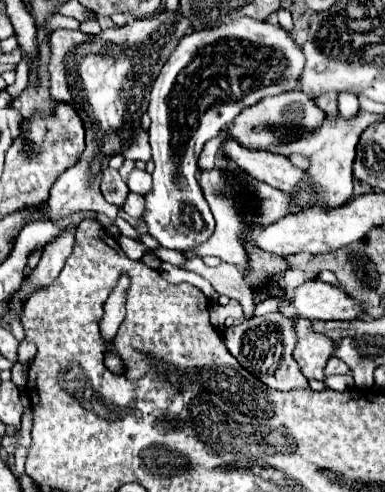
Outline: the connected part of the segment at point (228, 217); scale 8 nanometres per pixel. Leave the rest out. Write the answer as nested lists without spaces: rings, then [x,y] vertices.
[[[218,168],[214,170],[206,170],[202,172],[202,178],[200,178],[200,184],[202,184],[202,192],[204,192],[204,198],[208,200],[210,204],[210,210],[214,214],[214,220],[216,220],[216,230],[212,234],[212,238],[208,242],[204,242],[204,246],[198,246],[192,250],[194,256],[218,256],[222,262],[230,262],[234,266],[238,266],[240,270],[244,270],[246,266],[246,254],[244,254],[244,248],[242,244],[238,242],[240,234],[244,232],[246,224],[242,222],[242,206],[244,206],[244,200],[242,196],[238,194],[236,186],[234,186],[234,180],[230,176],[224,176]]]

